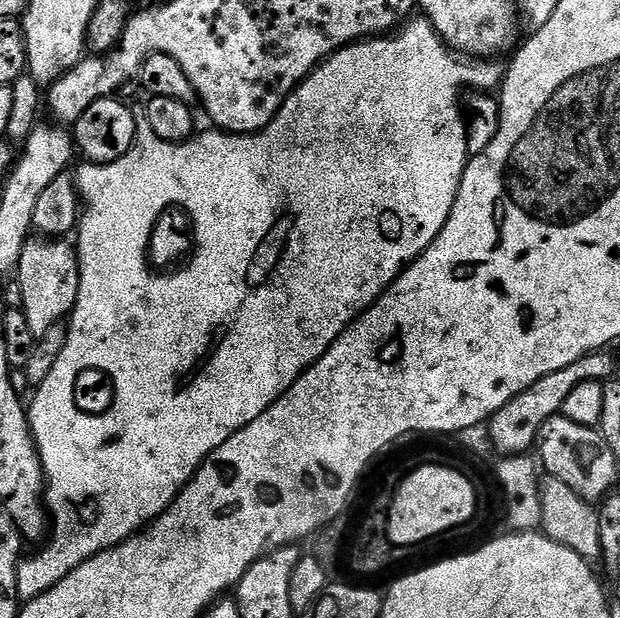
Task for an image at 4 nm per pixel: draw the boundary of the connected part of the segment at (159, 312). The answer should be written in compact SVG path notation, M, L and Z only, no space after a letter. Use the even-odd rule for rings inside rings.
M412 18L403 27L393 31L391 34L385 34L379 38L361 40L355 44L348 45L347 48L341 48L333 56L329 56L319 68L313 68L312 73L301 84L297 84L296 89L284 99L284 104L278 110L276 117L260 132L247 132L246 134L237 136L230 132L211 130L212 132L204 132L201 136L199 134L193 134L188 139L175 144L169 140L158 138L158 134L154 134L154 130L148 124L147 115L140 114L136 118L136 137L134 138L134 142L130 146L130 150L126 150L126 154L122 154L122 158L118 158L118 162L110 162L109 164L81 163L80 172L77 171L75 173L76 186L80 189L80 199L83 204L78 225L78 235L74 240L74 247L80 258L78 298L76 299L76 304L72 307L71 317L67 321L68 337L66 338L66 346L63 347L62 354L59 355L58 362L55 362L50 374L46 374L46 378L35 389L36 397L33 398L32 404L30 400L26 408L28 425L32 428L32 437L40 455L46 481L42 500L46 505L47 515L50 517L50 535L43 541L43 543L45 542L44 549L37 556L30 557L29 560L28 557L21 559L20 567L16 569L18 594L21 601L27 602L33 600L36 596L46 594L46 590L50 590L55 584L62 582L62 578L66 578L66 574L70 574L70 570L82 566L82 562L86 562L106 550L116 548L124 540L129 540L131 536L147 528L153 520L158 519L178 498L181 490L192 481L194 474L200 469L206 457L214 454L214 450L218 450L218 446L222 446L222 442L226 442L226 438L238 434L238 430L250 426L250 422L254 422L254 418L266 414L266 410L270 410L270 406L274 406L274 402L278 402L278 398L282 398L282 394L286 394L290 390L290 386L294 386L296 379L310 365L318 362L318 358L322 358L322 354L326 354L329 346L348 329L348 325L353 324L367 308L372 307L372 303L404 273L405 268L415 262L428 249L430 242L434 242L434 238L438 238L442 226L446 226L446 218L450 218L450 210L454 210L454 202L460 189L462 174L466 170L470 159L468 154L468 126L465 113L462 111L462 96L460 100L460 91L463 88L472 88L468 90L499 89L505 71L505 65L503 63L500 64L495 59L465 58L463 55L453 52L444 43L442 37L436 33L434 26L429 20ZM164 240L193 240L196 245L192 248L192 257L177 272L156 272L152 276L152 256L156 260L163 258Z

